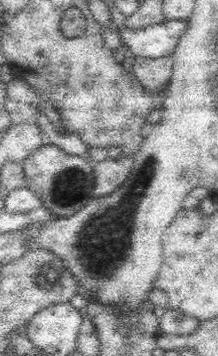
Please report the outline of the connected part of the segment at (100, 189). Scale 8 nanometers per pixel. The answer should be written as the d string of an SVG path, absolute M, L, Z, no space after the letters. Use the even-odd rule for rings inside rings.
M122 155L116 160L109 157L102 162L93 163L94 186L92 199L112 195L128 179L133 166L133 157Z

